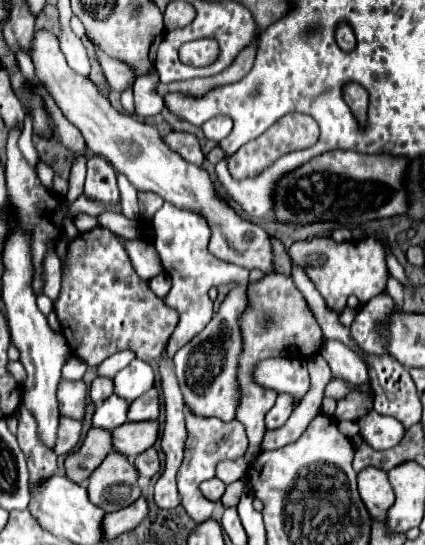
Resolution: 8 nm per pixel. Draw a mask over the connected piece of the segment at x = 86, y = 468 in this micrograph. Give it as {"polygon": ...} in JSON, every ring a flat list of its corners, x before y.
{"polygon":[[90,428,82,446,66,456,66,462,64,462,66,476,76,484,86,482,88,476,102,464,102,460,110,452,112,452,110,432,102,428]]}

